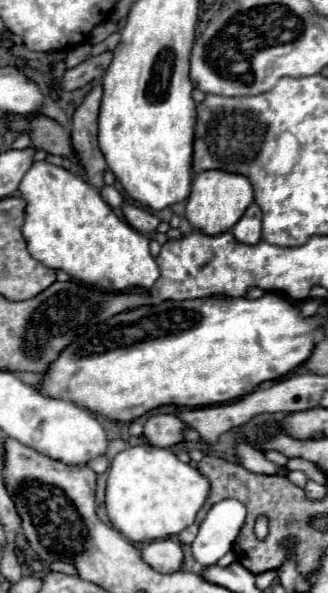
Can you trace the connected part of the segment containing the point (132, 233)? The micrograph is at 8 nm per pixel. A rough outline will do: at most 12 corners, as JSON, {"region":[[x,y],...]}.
{"region":[[37,161],[19,185],[29,253],[105,291],[151,291],[149,239]]}

